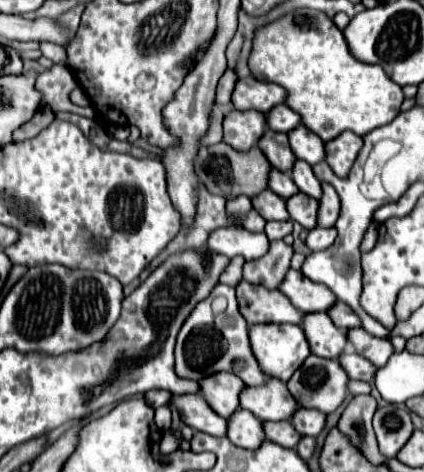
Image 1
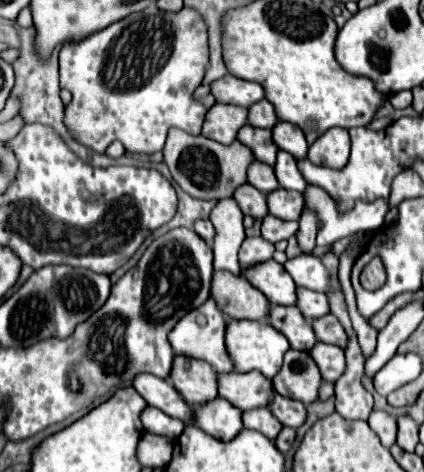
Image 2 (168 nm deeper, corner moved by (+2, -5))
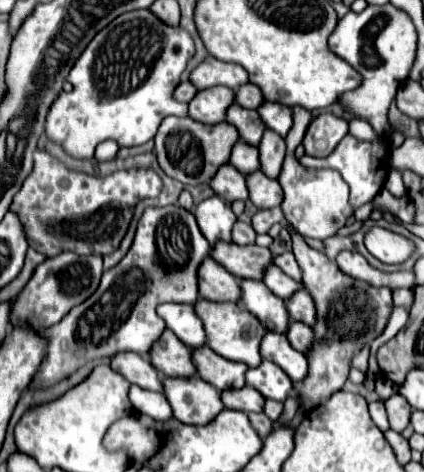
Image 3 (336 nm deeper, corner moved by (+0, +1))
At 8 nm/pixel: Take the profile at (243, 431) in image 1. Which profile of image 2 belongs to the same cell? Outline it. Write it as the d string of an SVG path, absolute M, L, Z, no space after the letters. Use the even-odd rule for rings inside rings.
M217 398L197 408L195 426L215 436L217 440L233 440L243 430L243 412L229 404L225 398Z

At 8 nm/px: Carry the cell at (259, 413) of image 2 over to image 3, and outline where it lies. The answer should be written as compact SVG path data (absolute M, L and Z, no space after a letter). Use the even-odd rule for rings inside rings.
M247 386L245 390L223 390L221 402L223 402L225 408L231 408L231 410L263 412L265 398L261 398L261 394L257 394L257 390Z

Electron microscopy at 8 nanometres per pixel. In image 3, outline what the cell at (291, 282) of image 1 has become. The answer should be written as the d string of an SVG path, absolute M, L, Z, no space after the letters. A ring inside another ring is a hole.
M215 242L211 246L211 258L233 276L253 280L261 280L263 268L273 262L269 248L261 248L257 244L237 246L235 242Z

